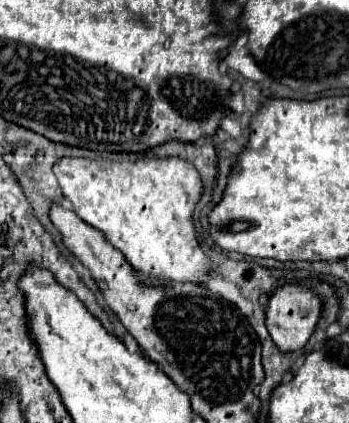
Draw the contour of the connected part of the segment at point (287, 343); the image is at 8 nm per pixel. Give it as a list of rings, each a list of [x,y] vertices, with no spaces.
[[[285,285],[285,287],[277,289],[273,293],[273,297],[269,299],[265,323],[267,323],[267,329],[269,329],[275,345],[281,351],[293,351],[293,349],[301,349],[309,341],[319,315],[321,315],[321,299],[315,293],[311,293],[299,285]]]

